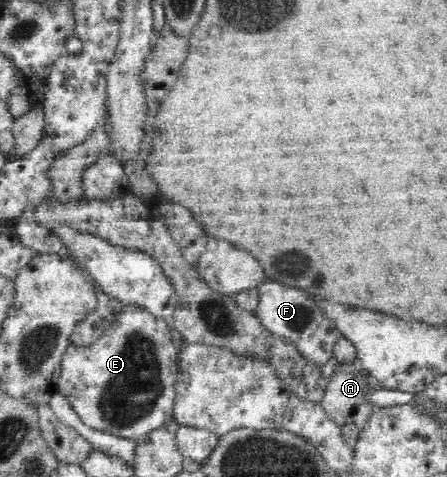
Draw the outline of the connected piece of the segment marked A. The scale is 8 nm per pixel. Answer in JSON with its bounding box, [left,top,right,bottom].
[321,357,383,445]

